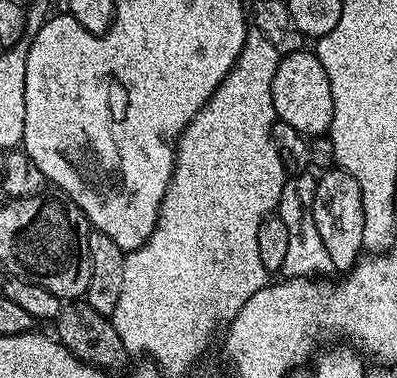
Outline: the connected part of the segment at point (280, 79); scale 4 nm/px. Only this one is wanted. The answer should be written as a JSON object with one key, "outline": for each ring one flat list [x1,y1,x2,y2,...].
{"outline":[[301,49,285,54,278,62,273,79,275,116,296,128,305,137,323,136,332,121,332,89,328,73,315,52]]}

